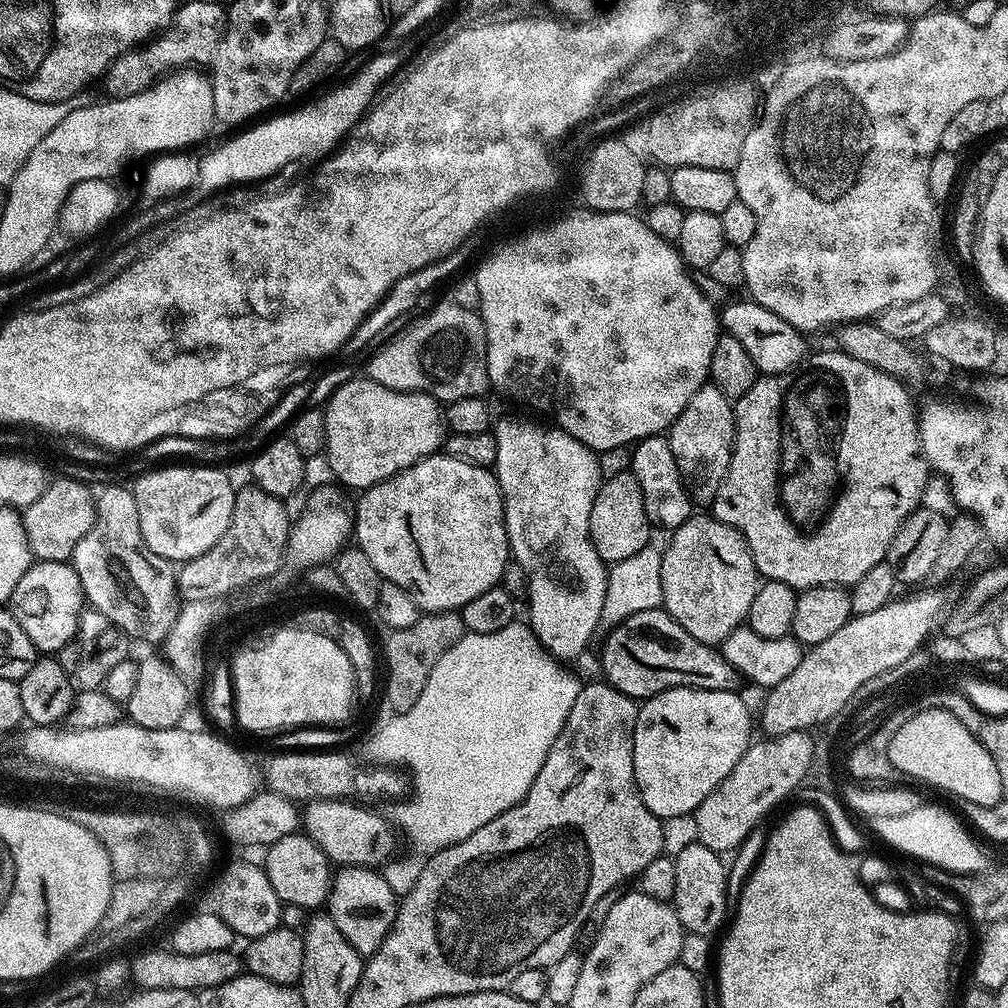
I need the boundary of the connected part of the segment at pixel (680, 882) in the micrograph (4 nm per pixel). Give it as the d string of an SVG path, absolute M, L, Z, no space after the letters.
M699 842L691 843L680 853L675 853L674 898L670 903L675 908L685 932L711 937L712 932L719 933L725 927L726 917L730 912L730 901L727 896L728 873L725 861L720 861L723 860L721 853L710 850Z

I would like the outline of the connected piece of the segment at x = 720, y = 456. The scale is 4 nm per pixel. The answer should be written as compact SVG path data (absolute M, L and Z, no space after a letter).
M703 384L694 394L694 398L686 402L686 410L678 414L678 418L666 433L666 439L691 499L697 505L711 505L713 496L724 481L724 475L728 473L732 447L736 441L733 401L728 400L726 394L722 394L722 390L718 390L715 384Z

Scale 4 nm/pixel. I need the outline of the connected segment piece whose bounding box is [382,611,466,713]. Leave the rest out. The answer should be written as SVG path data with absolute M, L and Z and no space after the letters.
M459 611L430 612L421 614L414 622L414 626L398 628L387 633L388 641L382 650L382 664L388 667L388 681L383 681L384 696L392 707L393 713L405 712L418 702L418 694L422 694L422 686L426 686L426 678L430 678L430 670L466 634L466 629Z

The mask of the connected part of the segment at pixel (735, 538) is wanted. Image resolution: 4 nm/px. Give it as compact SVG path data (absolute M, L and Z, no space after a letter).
M694 514L682 526L673 529L669 536L671 538L668 546L663 547L660 558L662 606L691 637L703 644L718 646L747 619L750 603L753 602L754 594L760 585L760 575L754 566L749 544L739 530L710 514Z

